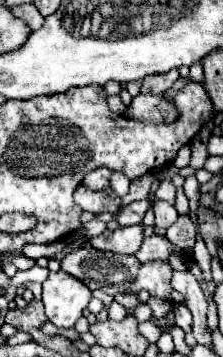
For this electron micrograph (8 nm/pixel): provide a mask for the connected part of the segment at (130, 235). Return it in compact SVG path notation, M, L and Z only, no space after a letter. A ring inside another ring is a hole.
M133 225L133 227L119 227L117 231L103 231L101 235L89 239L91 247L99 251L109 251L109 253L121 253L121 255L133 255L141 243L143 243L143 225Z

